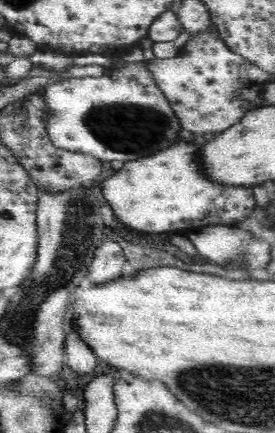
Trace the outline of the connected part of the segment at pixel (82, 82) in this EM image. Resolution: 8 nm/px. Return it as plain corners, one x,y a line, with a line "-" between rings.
126,62
117,69
112,68
111,75
104,73
103,76
94,77
83,74
81,78
53,80
43,88
41,95
46,105
45,111
50,116
46,123
48,139
58,149
91,155
100,161
118,160
125,163
151,156
182,141
178,138
184,134
181,123
144,62

